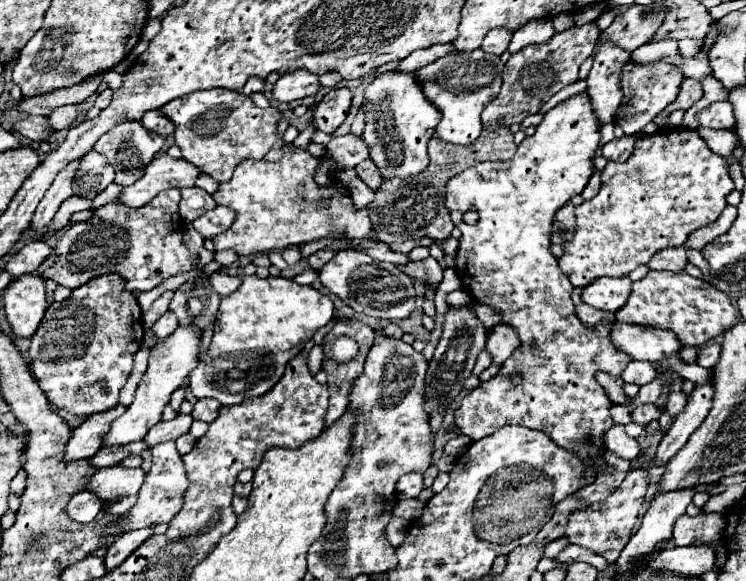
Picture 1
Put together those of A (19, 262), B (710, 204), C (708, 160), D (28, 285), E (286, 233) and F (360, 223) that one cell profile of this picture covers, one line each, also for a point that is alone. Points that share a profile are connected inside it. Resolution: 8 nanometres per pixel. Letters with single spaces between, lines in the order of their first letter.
A
B C
D
E F

